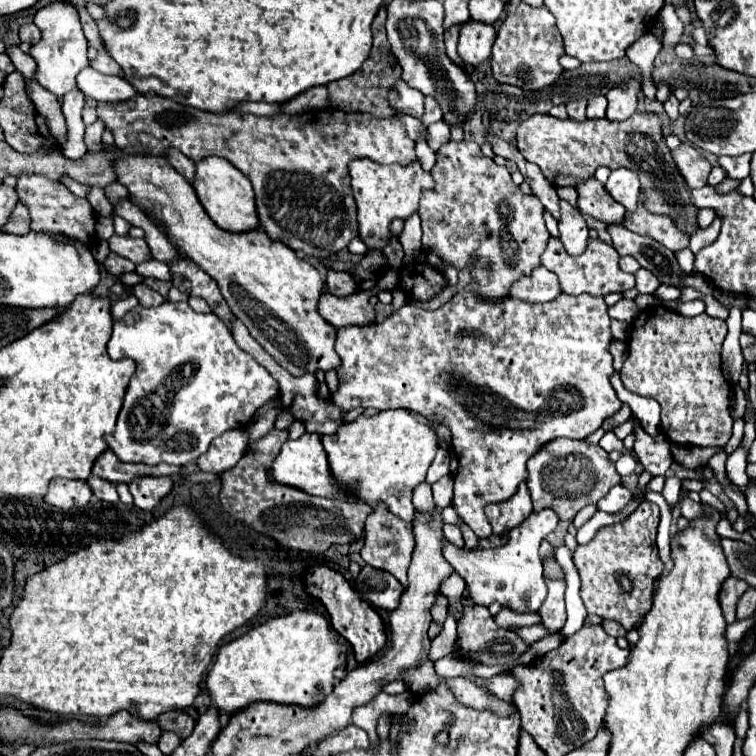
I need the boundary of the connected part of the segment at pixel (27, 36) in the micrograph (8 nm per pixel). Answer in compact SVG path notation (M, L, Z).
M26 23L20 27L20 41L34 45L34 43L38 43L38 39L40 39L40 29L34 23Z

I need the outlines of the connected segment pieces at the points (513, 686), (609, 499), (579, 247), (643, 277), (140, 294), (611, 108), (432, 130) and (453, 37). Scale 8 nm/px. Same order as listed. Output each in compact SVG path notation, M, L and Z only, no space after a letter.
M466 673L462 677L474 681L478 687L484 687L490 695L506 701L508 705L514 705L514 691L518 689L518 679L514 679L514 675L496 675L492 679L482 679L478 675Z
M616 485L614 489L610 489L610 493L606 493L606 497L602 497L602 501L598 501L598 509L604 513L616 513L620 511L628 501L632 499L630 489L626 489L624 485Z
M560 201L560 209L562 209L562 219L558 223L560 241L570 255L580 255L586 251L586 241L588 241L586 221L582 213L566 201Z
M640 269L640 271L636 273L636 289L638 289L640 293L654 293L660 285L662 285L662 283L658 283L658 279L656 279L650 271Z
M138 283L132 289L134 289L134 295L138 297L140 305L144 305L144 307L154 307L154 305L164 303L164 297L158 295L154 289L150 289L146 283Z
M636 79L626 81L620 89L612 89L606 99L608 99L608 113L606 119L608 121L626 121L636 113L636 105L638 105L638 91L640 85Z
M438 121L434 125L428 127L428 133L430 133L430 149L432 151L438 151L442 143L450 141L450 127L444 123L444 121Z
M454 25L452 29L446 31L446 55L448 55L456 65L462 65L462 59L458 57L458 51L456 51L456 45L458 45L458 29L460 29L460 25Z

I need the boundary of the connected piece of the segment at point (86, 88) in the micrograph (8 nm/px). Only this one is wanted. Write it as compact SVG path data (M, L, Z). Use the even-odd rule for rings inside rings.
M92 67L82 69L76 77L76 83L84 95L88 95L96 101L116 103L116 101L126 101L136 95L136 89L122 77L104 75L104 73L94 71Z

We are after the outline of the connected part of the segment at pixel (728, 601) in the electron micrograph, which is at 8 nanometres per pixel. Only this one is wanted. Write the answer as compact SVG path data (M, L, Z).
M728 577L726 585L722 585L722 597L718 597L718 601L722 601L722 613L726 613L726 623L734 623L734 607L746 589L748 583L734 577Z

